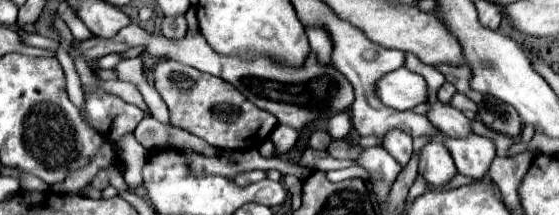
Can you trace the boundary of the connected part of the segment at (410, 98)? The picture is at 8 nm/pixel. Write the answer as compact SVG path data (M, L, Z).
M401 67L397 71L387 73L377 83L377 95L383 105L393 109L413 109L413 107L395 107L395 105L419 105L427 103L427 83L421 75L411 73L409 69Z

